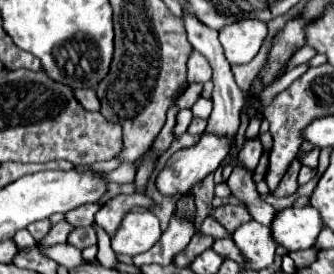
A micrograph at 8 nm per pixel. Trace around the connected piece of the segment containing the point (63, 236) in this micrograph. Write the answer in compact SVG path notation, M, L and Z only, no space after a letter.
M59 221L59 223L55 223L53 227L51 227L51 231L49 231L49 235L41 241L41 245L55 245L55 243L65 243L67 241L67 237L69 237L69 233L73 231L75 227L71 227L67 221Z

